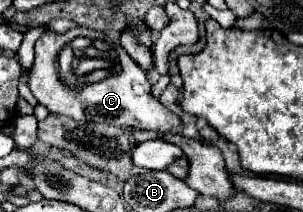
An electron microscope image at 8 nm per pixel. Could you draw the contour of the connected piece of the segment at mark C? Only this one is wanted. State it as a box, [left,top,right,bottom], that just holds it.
[28,27,182,135]

